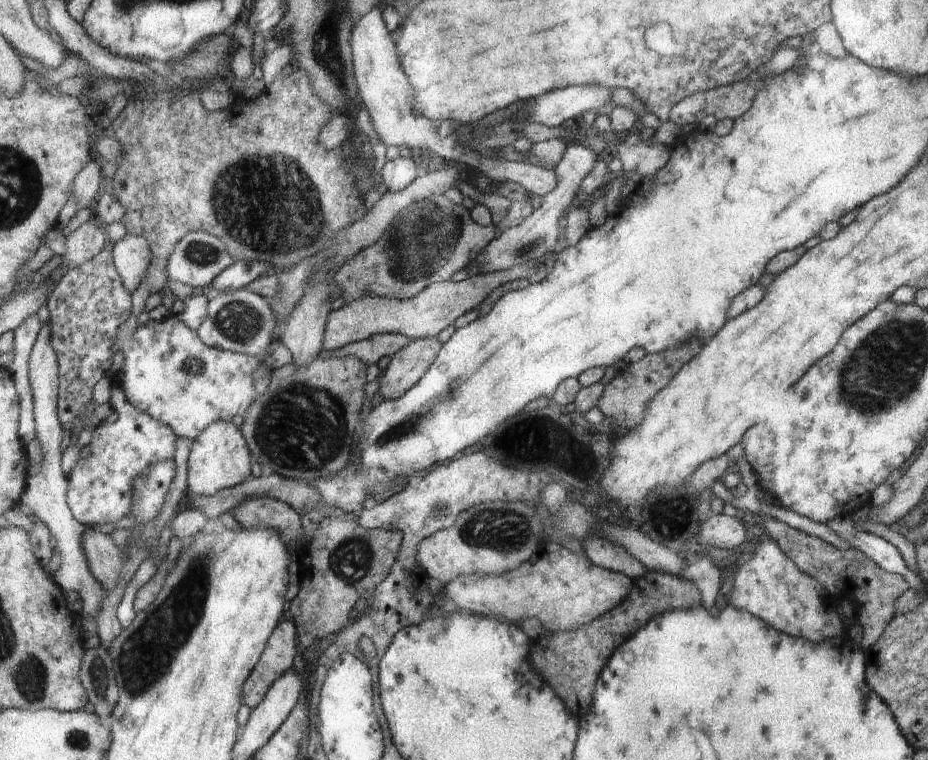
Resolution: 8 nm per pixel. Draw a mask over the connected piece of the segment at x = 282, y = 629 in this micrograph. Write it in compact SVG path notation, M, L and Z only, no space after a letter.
M285 618L272 631L245 684L243 699L251 710L262 704L274 682L292 668L292 658L296 654L296 629L290 618Z

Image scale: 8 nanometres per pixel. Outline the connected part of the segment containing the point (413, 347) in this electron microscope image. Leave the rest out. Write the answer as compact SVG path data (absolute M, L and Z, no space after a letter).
M437 338L413 339L395 355L381 378L377 393L387 400L400 399L426 374L440 354L440 342Z

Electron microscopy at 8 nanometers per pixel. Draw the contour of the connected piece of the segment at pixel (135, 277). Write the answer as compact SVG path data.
M129 235L115 244L114 262L129 292L136 292L146 278L150 250L146 236Z

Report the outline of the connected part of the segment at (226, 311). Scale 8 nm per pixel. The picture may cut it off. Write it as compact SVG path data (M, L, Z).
M246 287L224 291L216 298L208 300L206 320L200 324L196 334L201 342L212 348L256 358L265 357L277 344L274 328L278 318L272 312L269 302L270 300L262 298L260 294L246 290Z

